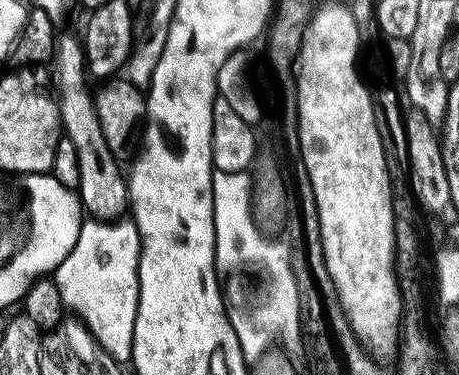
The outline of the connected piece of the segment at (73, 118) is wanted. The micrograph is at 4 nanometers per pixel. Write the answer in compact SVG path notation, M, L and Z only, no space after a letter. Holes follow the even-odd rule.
M62 35L55 49L57 64L57 92L61 110L61 126L64 135L77 148L79 160L79 195L84 211L92 219L112 222L122 217L130 207L129 186L126 173L121 173L117 165L117 156L109 148L109 141L100 128L96 106L92 95L87 94L85 76L87 77L87 52L73 36ZM125 210L125 212L124 212Z

